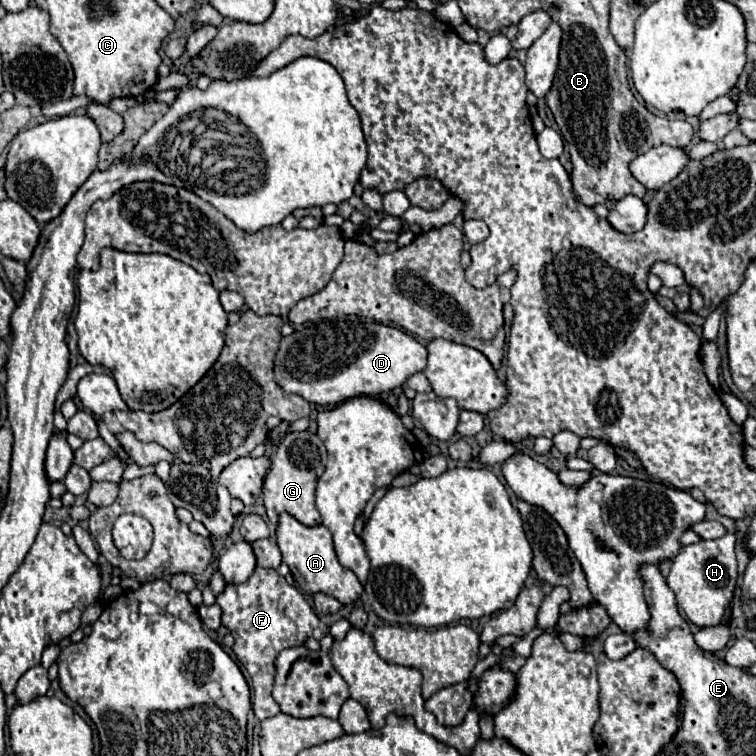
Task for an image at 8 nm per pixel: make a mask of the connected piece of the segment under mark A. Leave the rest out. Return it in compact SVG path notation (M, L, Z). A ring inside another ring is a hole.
M280 514L280 522L276 528L276 542L278 548L282 552L282 562L286 562L292 570L292 574L296 576L296 580L302 584L306 594L328 594L334 596L336 600L340 600L342 604L356 604L356 600L362 596L362 584L356 578L356 574L348 568L344 568L334 552L334 544L332 544L332 534L326 526L318 524L318 526L304 526L300 524L296 518L292 518L290 514Z

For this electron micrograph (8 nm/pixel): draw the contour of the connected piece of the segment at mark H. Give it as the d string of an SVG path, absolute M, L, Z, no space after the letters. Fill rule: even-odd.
M728 532L718 540L700 540L698 544L684 546L682 552L674 558L670 574L666 578L668 586L676 594L676 604L688 618L688 622L698 628L718 626L728 622L728 608L734 600L738 570L734 556L736 532Z

